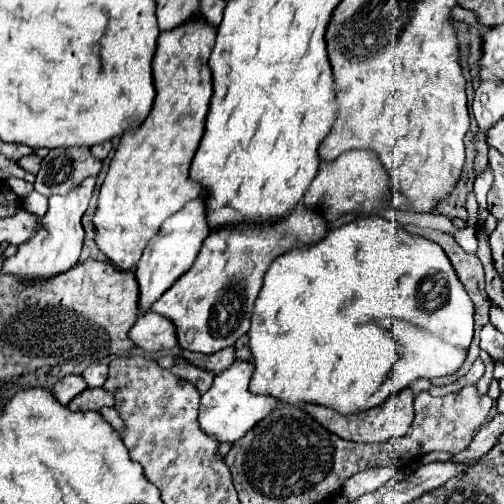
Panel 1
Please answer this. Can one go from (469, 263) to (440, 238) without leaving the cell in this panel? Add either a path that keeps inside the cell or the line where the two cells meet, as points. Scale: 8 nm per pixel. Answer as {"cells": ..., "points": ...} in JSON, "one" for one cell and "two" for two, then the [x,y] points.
{"cells":"one","points":[[453,248]]}

